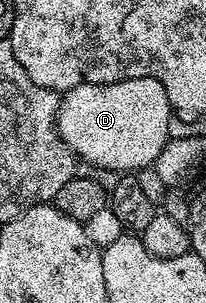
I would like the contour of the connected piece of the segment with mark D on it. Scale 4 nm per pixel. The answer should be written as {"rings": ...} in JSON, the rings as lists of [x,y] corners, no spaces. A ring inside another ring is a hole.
{"rings":[[[128,78],[111,84],[79,84],[60,95],[55,121],[57,134],[74,155],[84,165],[86,162],[101,170],[136,172],[152,167],[171,137],[167,88],[154,78]]]}

